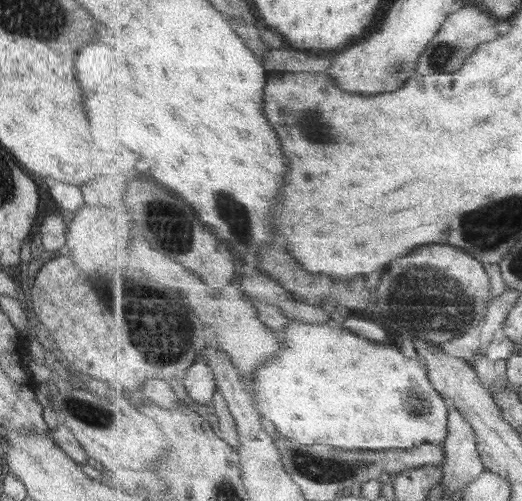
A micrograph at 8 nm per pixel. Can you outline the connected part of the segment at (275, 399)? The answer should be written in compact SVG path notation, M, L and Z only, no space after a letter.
M291 320L285 334L278 339L287 344L267 366L255 374L253 400L259 414L270 429L287 438L295 438L305 446L331 444L347 450L387 450L433 444L444 446L449 433L449 407L442 394L435 390L425 364L418 357L407 357L399 346L378 343L335 324L311 324Z

